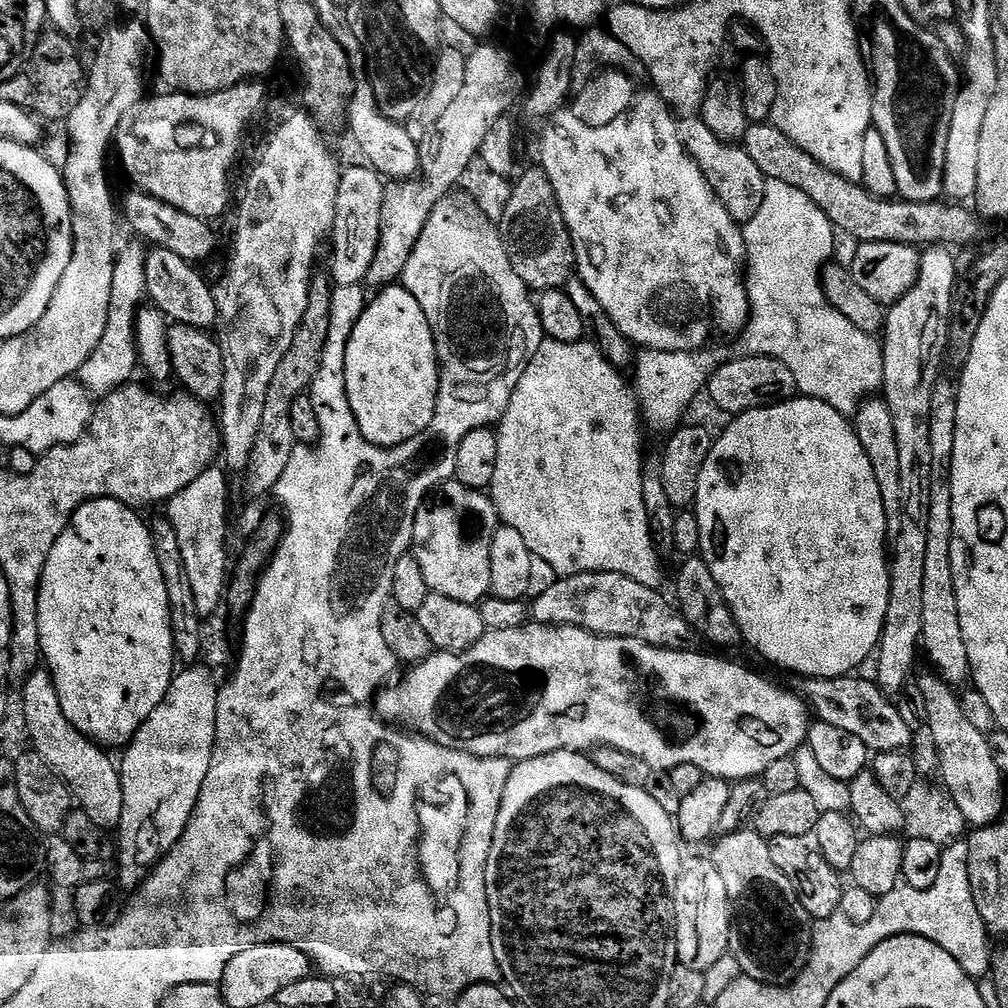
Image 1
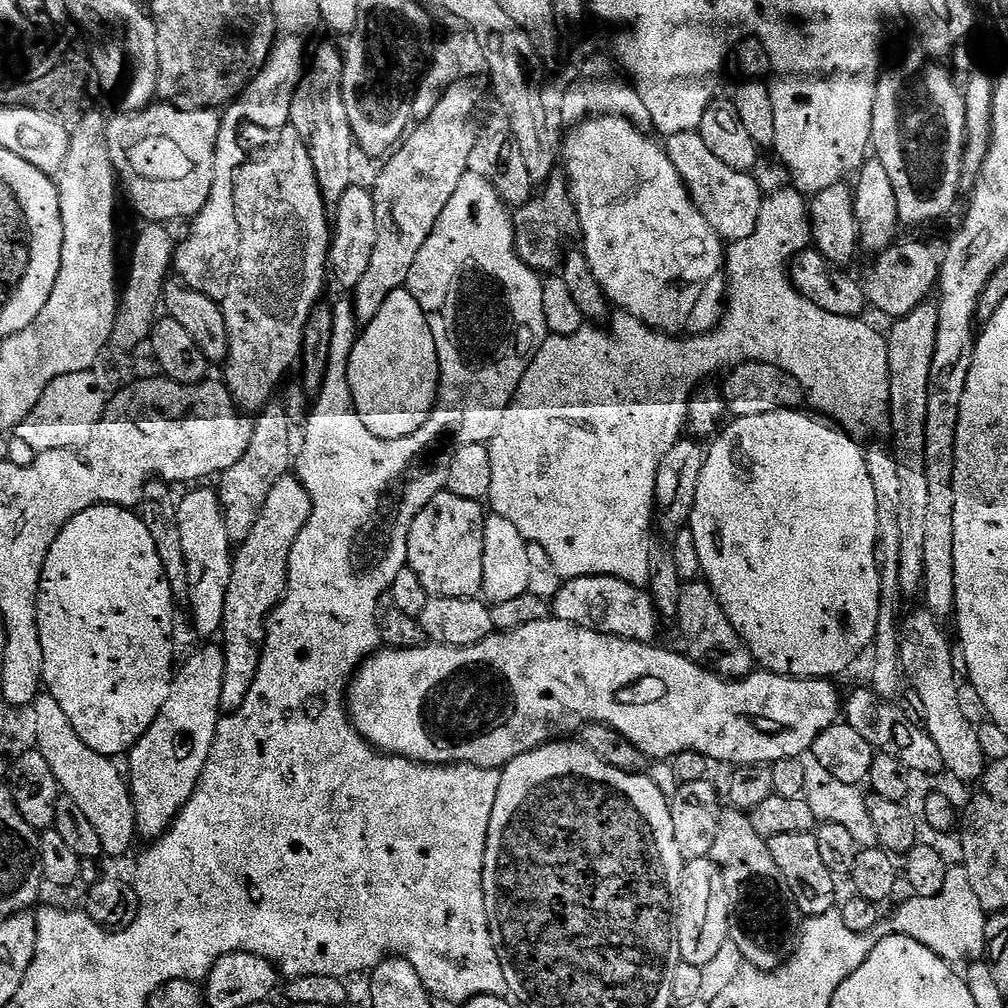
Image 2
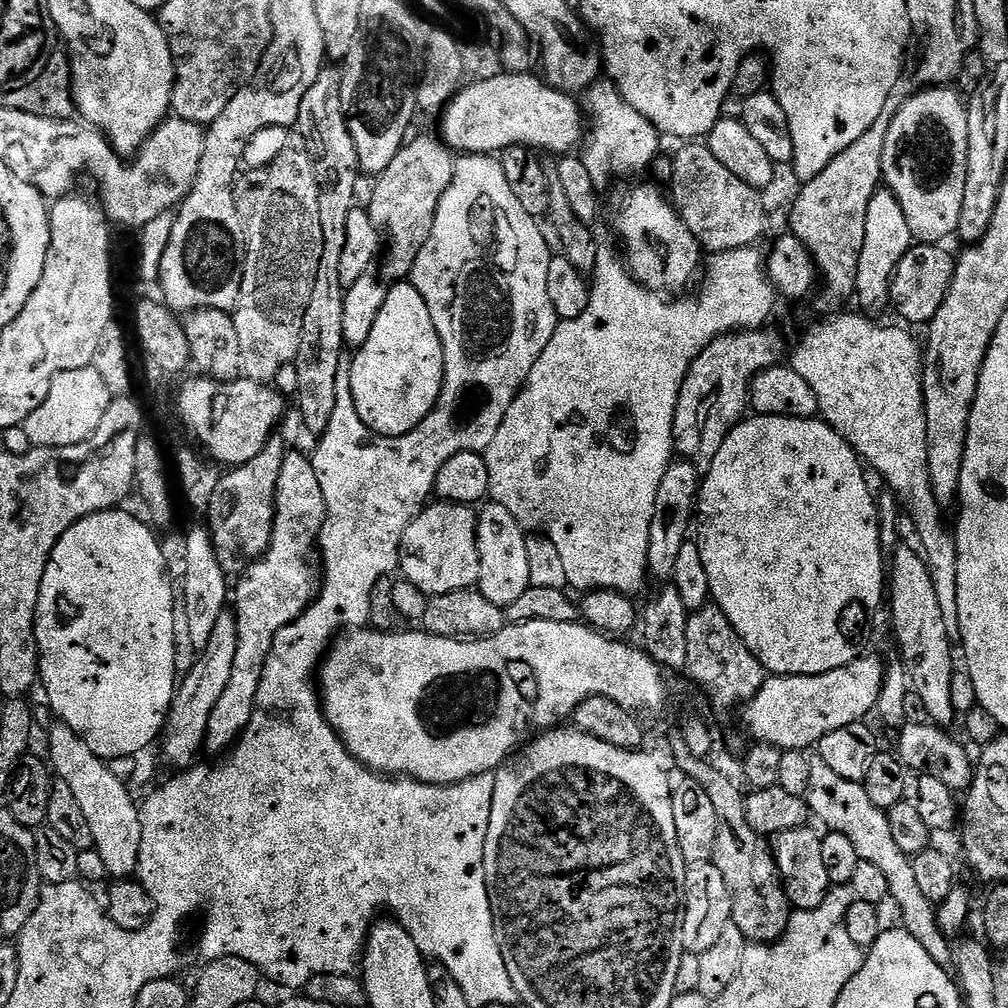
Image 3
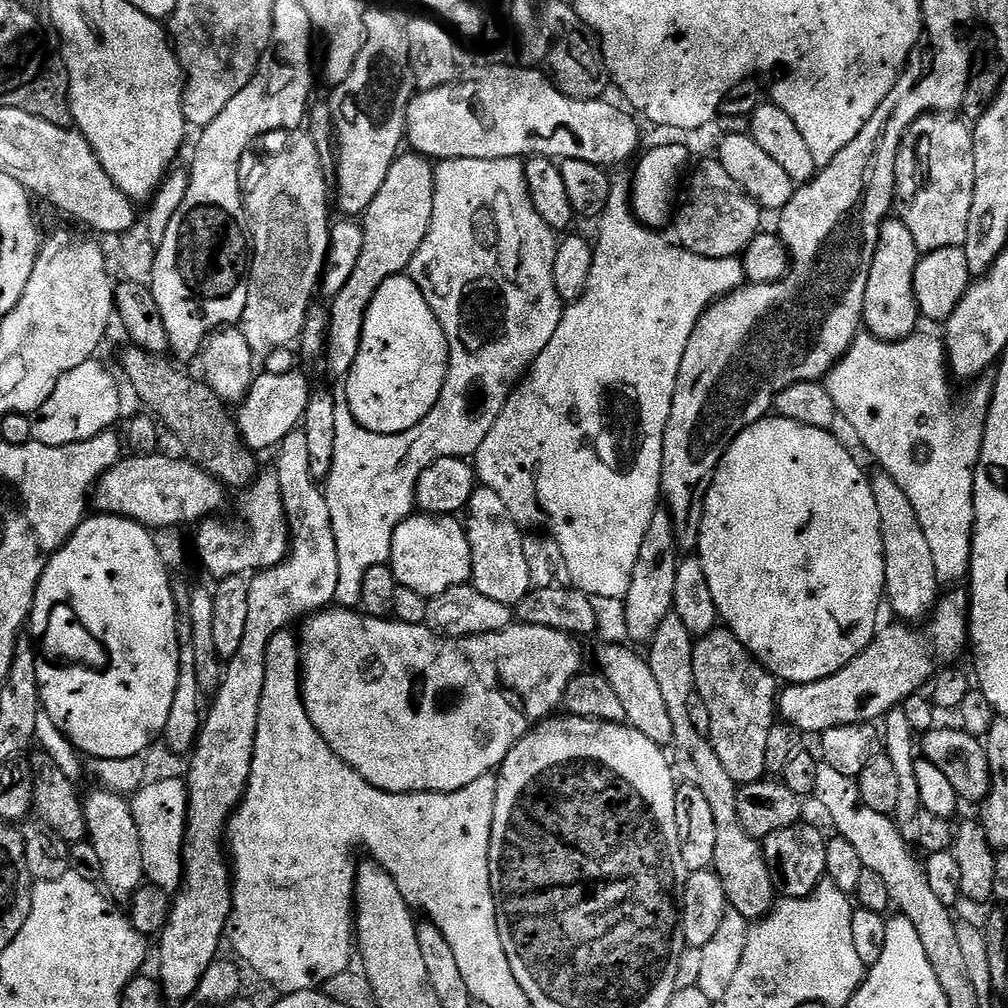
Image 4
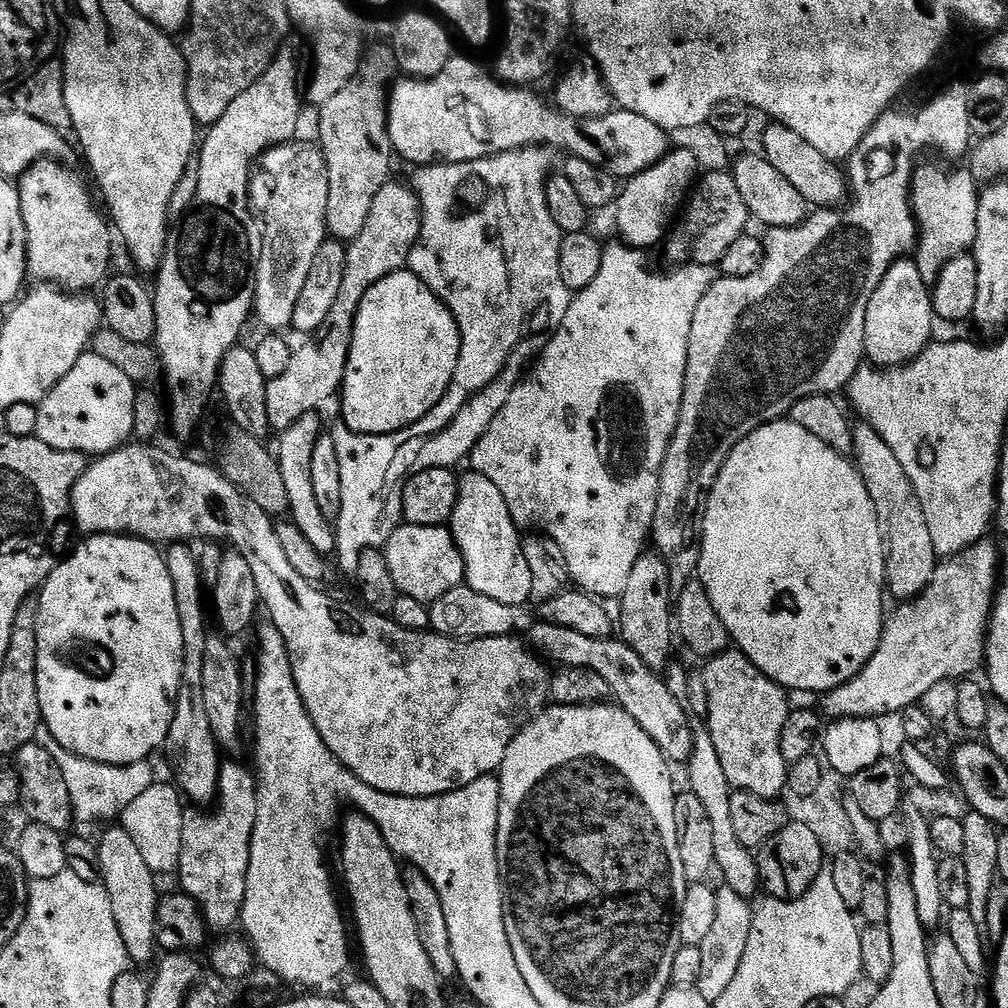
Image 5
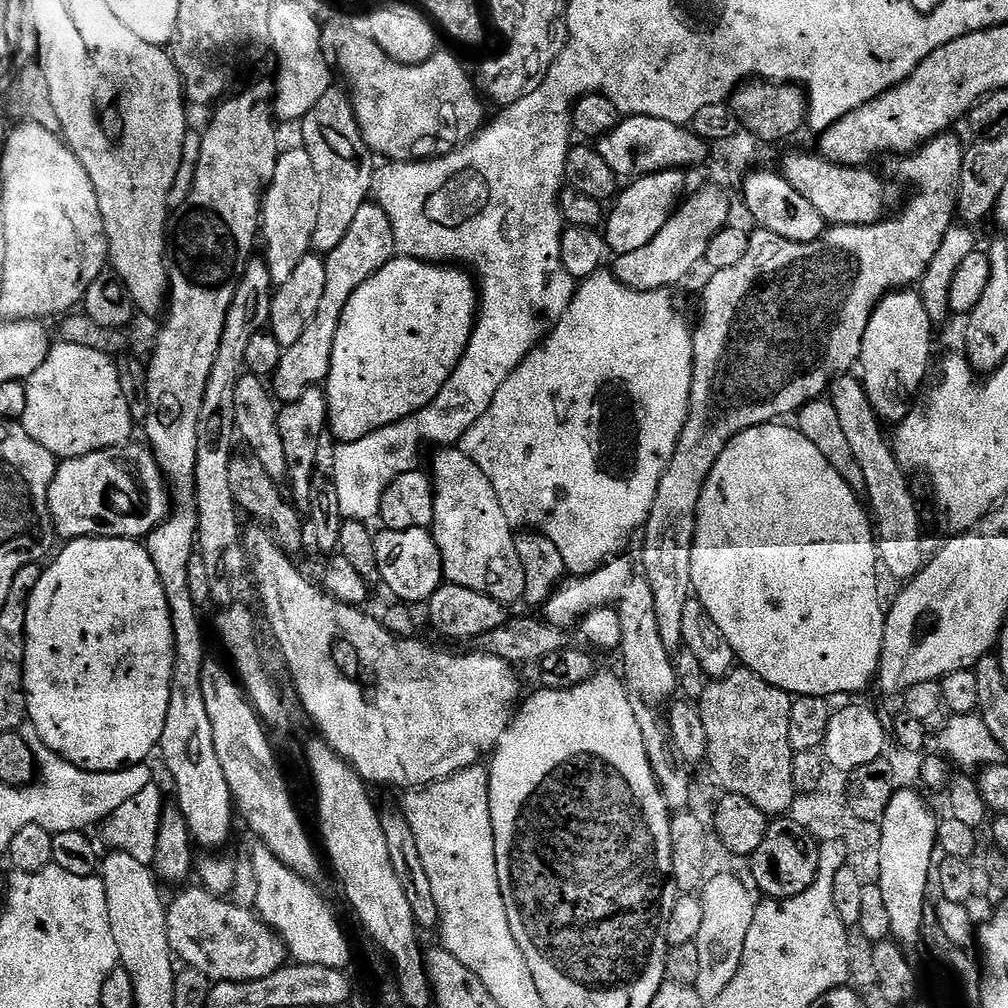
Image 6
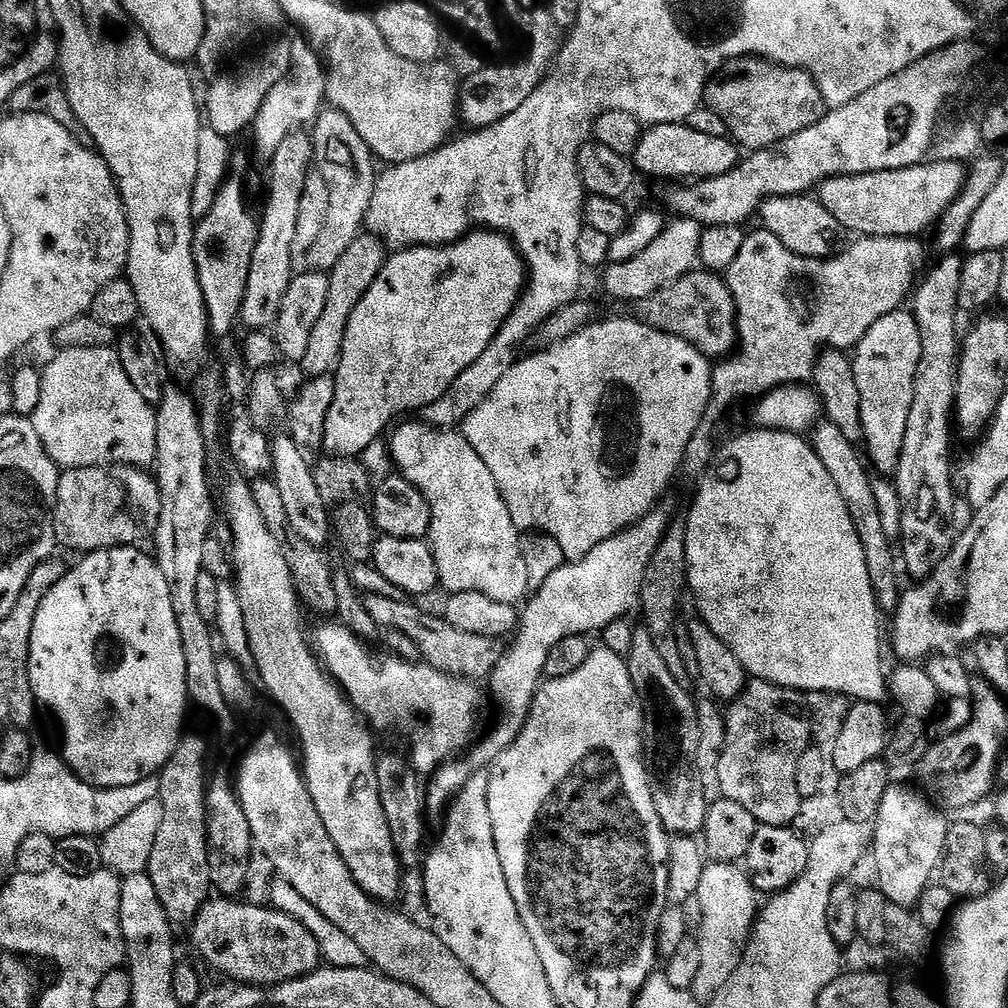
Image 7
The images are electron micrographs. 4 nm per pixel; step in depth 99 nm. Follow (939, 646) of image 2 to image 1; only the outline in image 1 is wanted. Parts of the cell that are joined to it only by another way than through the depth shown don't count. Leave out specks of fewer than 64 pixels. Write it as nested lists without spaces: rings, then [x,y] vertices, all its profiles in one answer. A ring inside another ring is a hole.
[[[929,674],[918,680],[918,686],[922,690],[922,698],[926,698],[926,718],[928,719],[927,735],[932,735],[932,744],[936,747],[936,756],[940,759],[940,776],[944,779],[943,787],[947,796],[953,800],[954,806],[961,812],[965,825],[973,829],[987,828],[989,824],[996,823],[1005,815],[1004,808],[1004,784],[998,765],[994,763],[994,754],[990,754],[988,736],[973,726],[962,714],[960,696],[955,692],[953,685],[944,683],[939,676]]]

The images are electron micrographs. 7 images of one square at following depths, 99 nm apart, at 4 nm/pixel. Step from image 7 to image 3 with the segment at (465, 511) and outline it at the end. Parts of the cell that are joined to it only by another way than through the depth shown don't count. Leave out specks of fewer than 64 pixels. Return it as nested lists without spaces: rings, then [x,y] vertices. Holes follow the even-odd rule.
[[[488,502],[479,509],[476,518],[476,545],[480,559],[478,591],[498,607],[507,609],[532,587],[530,565],[526,559],[528,536],[519,522],[506,510],[506,506]]]

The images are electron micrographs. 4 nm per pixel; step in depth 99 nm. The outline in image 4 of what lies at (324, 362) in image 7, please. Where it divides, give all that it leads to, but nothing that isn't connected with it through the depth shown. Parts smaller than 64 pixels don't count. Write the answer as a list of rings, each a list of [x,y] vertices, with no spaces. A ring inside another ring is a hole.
[[[401,154],[390,166],[390,174],[386,174],[382,190],[374,194],[374,202],[370,202],[370,206],[364,211],[364,237],[358,266],[354,266],[350,282],[342,286],[338,295],[331,297],[328,308],[326,361],[328,360],[329,370],[339,378],[347,377],[354,366],[354,358],[358,358],[366,314],[374,294],[378,294],[378,286],[382,286],[386,278],[401,275],[411,265],[414,254],[418,254],[418,246],[422,246],[430,230],[434,214],[435,177],[433,161],[427,156]],[[264,370],[257,375],[251,390],[248,391],[248,396],[238,408],[238,411],[240,411],[240,416],[238,415],[240,433],[243,436],[244,444],[252,452],[262,454],[267,448],[269,450],[275,449],[290,433],[297,431],[301,427],[308,409],[308,398],[314,391],[313,385],[308,385],[308,380],[303,376],[302,372],[297,370],[290,374],[270,374]]]

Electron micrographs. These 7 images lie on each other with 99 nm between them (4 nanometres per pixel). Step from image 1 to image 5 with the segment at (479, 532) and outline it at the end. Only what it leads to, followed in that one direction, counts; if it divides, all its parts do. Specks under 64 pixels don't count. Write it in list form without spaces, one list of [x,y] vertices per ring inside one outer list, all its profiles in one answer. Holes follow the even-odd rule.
[[[401,523],[400,527],[394,530],[394,534],[390,534],[382,551],[386,566],[390,566],[390,575],[394,577],[397,593],[417,599],[427,606],[442,598],[442,594],[465,583],[462,554],[447,527]]]

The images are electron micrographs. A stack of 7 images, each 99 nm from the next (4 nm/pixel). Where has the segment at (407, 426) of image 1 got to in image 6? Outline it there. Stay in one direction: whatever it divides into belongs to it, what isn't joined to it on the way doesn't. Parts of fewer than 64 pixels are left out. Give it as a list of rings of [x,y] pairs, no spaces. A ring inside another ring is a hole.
[[[400,256],[393,258],[382,270],[378,270],[368,281],[353,294],[347,307],[344,308],[344,315],[340,325],[340,334],[336,340],[335,354],[332,356],[332,373],[326,381],[326,395],[328,398],[328,422],[330,432],[337,437],[337,441],[349,444],[355,440],[366,438],[371,432],[382,430],[386,426],[396,424],[407,416],[412,416],[436,399],[436,395],[443,390],[446,382],[454,374],[454,370],[464,357],[468,343],[472,338],[473,329],[478,319],[478,284],[471,275],[468,276],[463,267],[441,266],[430,264],[426,260],[414,260],[411,256]]]

